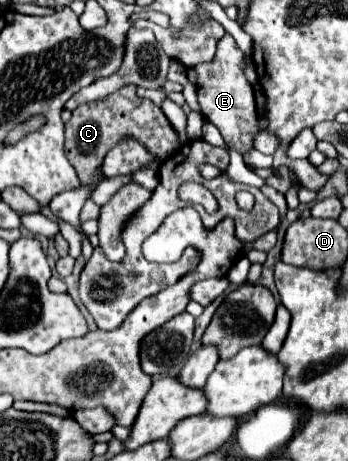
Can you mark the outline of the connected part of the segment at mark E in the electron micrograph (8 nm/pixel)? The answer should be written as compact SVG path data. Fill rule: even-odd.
M225 34L217 44L217 54L211 62L198 64L195 68L195 86L199 88L199 104L203 116L219 128L219 132L229 148L235 148L239 154L253 146L253 136L257 132L257 112L253 88L243 74L245 54L239 50L231 34Z

